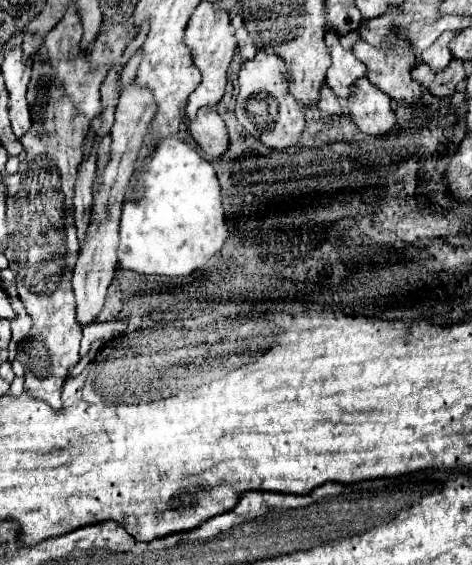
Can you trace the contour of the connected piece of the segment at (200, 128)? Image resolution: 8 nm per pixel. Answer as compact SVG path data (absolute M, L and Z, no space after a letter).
M199 109L197 117L189 121L183 117L189 133L201 147L201 151L209 157L221 157L229 149L229 135L225 121L217 115L215 109Z

